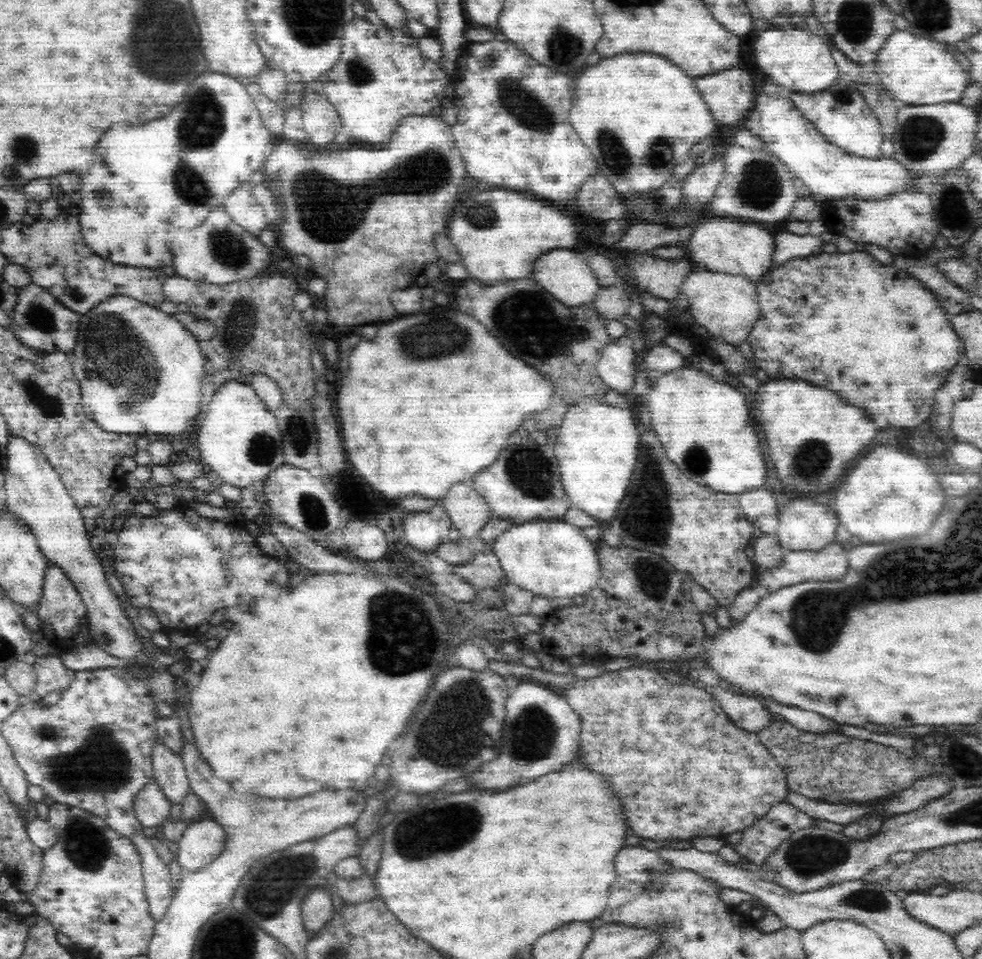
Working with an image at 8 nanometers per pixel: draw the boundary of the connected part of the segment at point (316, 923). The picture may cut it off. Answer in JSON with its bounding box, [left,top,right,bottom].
[302,888,334,936]

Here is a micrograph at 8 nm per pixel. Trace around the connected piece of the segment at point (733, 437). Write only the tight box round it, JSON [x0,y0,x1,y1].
[643,366,765,494]

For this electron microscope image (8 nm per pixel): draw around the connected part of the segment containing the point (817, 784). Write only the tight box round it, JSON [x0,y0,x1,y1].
[757,716,934,842]

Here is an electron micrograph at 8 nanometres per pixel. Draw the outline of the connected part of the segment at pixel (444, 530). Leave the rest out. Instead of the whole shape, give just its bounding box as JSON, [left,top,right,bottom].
[406,504,453,553]

